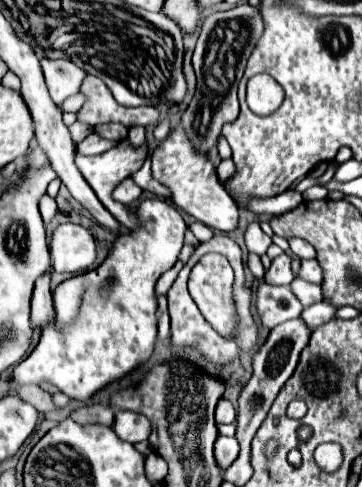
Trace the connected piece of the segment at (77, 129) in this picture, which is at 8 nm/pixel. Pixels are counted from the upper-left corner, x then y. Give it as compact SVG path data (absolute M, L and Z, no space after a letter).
M75 122L69 128L71 128L71 138L73 138L75 144L79 144L89 132L93 132L93 128L89 128L87 124L81 124L81 122Z

